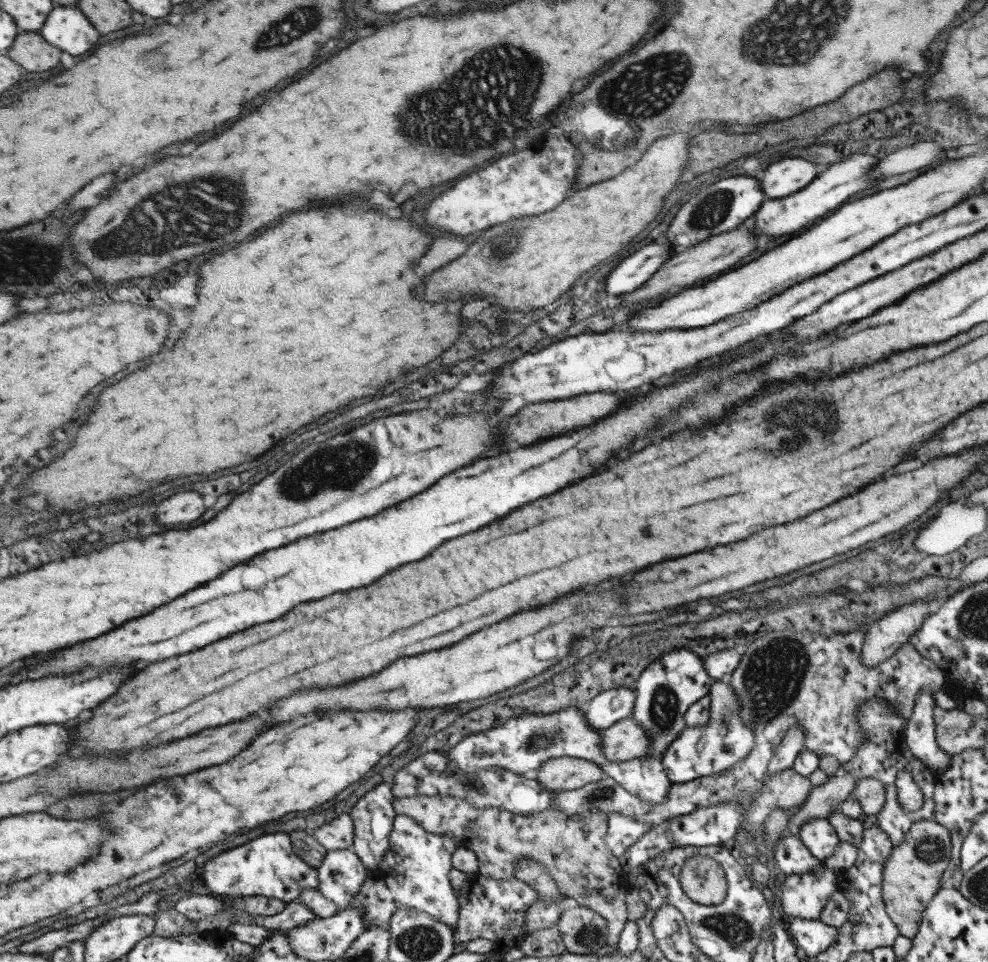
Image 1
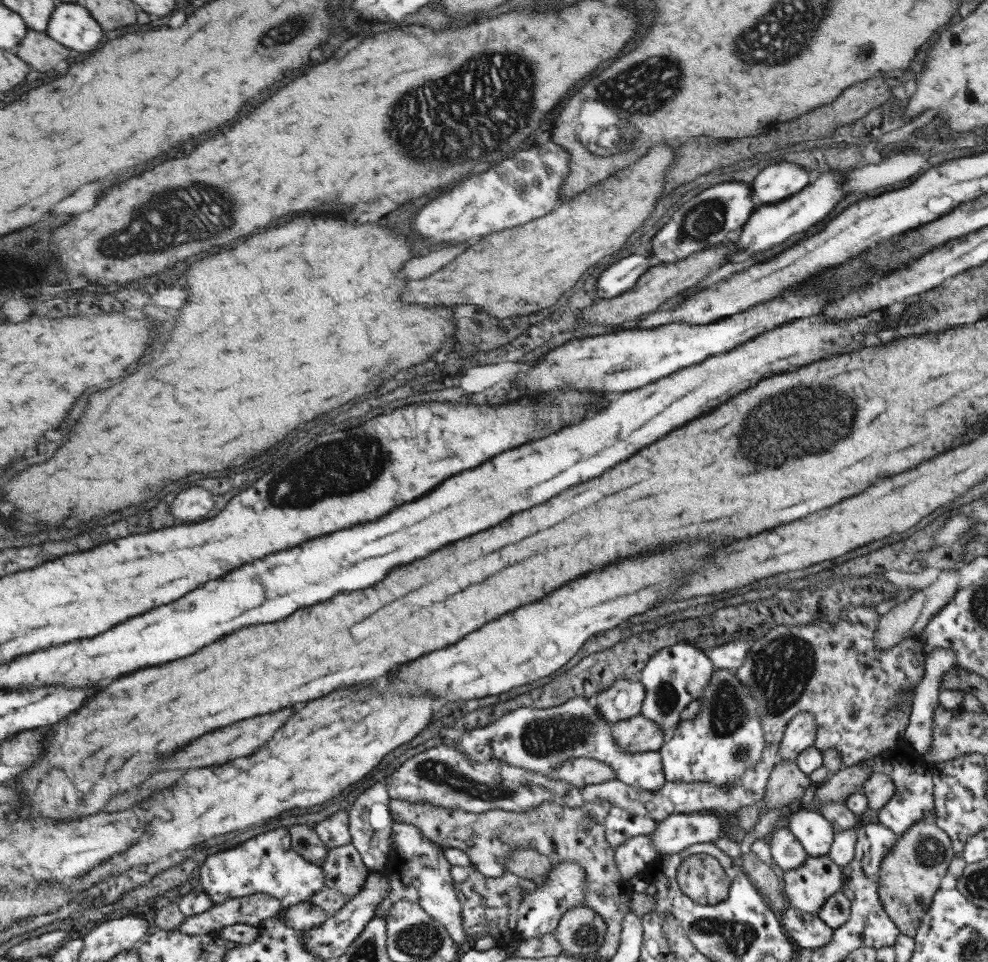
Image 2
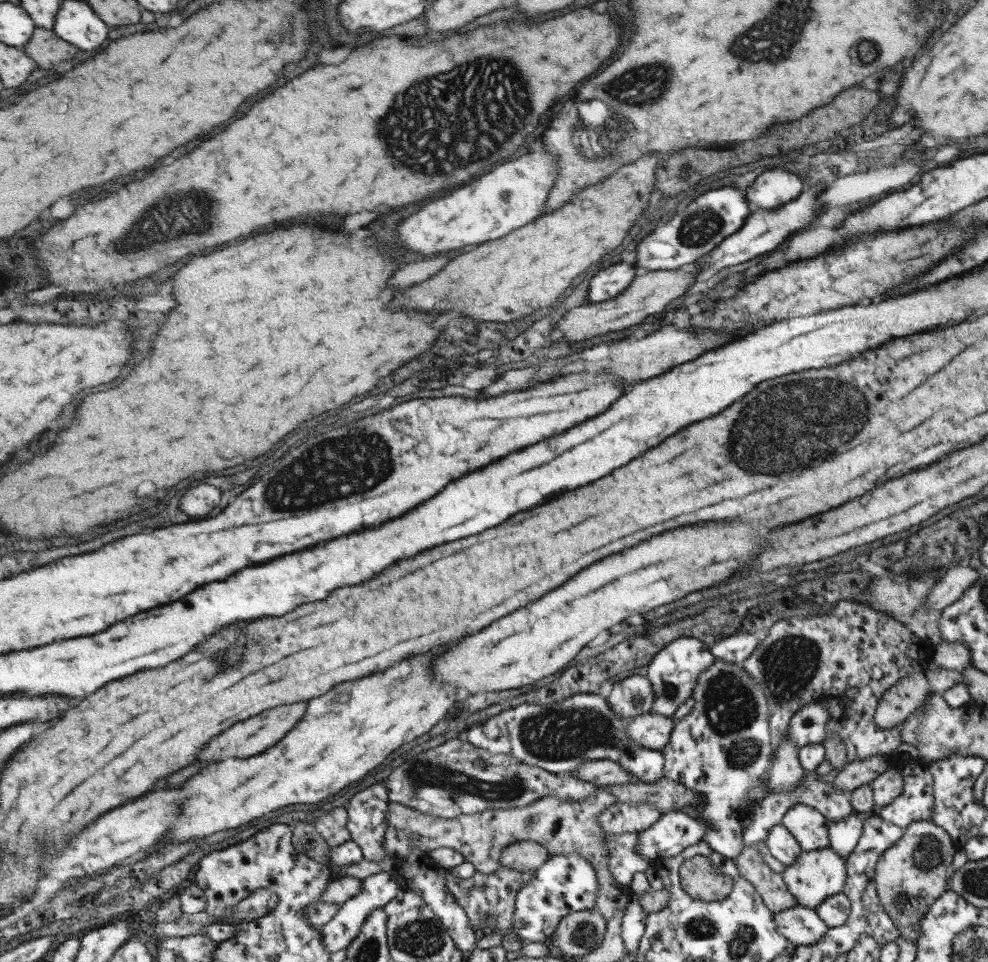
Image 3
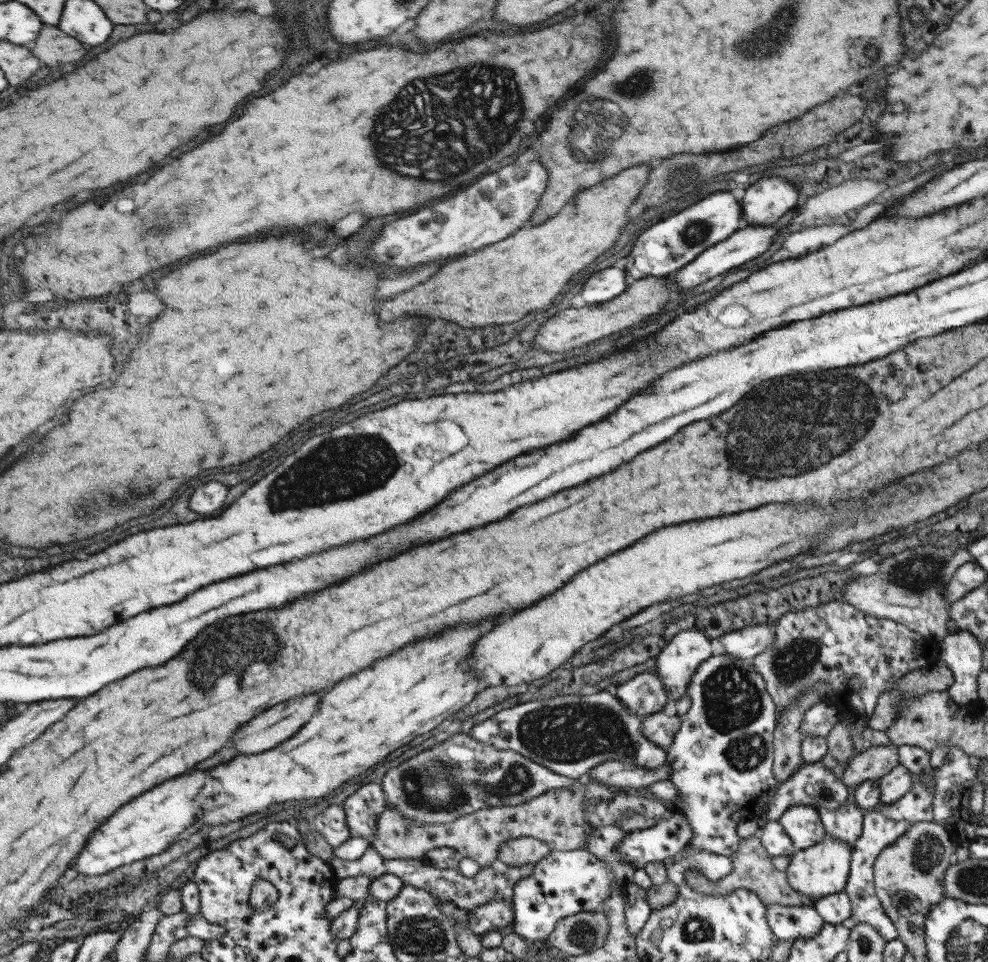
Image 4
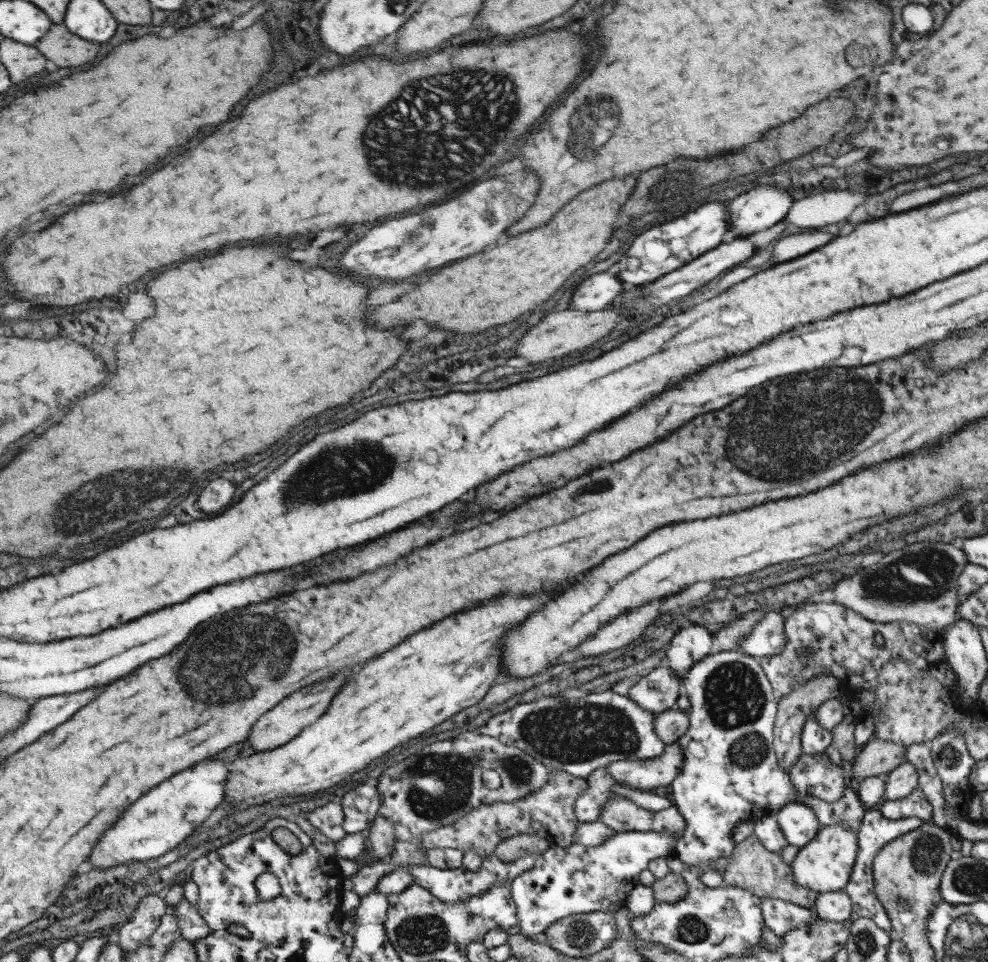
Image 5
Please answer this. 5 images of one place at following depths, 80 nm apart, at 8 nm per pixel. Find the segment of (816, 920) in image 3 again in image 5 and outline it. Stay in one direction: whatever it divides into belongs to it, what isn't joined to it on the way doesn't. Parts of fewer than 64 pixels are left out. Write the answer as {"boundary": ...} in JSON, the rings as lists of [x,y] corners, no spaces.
{"boundary":[[[759,898],[762,921],[773,934],[784,936],[791,928],[809,926],[818,919],[813,909],[777,898]]]}

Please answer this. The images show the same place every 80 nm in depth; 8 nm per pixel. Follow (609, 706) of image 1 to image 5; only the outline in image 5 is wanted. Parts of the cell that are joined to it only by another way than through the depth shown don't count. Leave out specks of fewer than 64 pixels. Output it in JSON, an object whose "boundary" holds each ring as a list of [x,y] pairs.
{"boundary":[[[661,665],[629,686],[626,696],[647,712],[660,713],[675,704],[680,683],[676,674]]]}

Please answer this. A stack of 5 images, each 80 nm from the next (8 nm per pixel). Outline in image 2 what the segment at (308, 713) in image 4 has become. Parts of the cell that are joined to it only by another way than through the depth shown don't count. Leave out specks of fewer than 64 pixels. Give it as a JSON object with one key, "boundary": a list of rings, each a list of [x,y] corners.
{"boundary":[[[285,708],[281,712],[273,712],[273,714],[265,714],[265,716],[257,716],[251,720],[243,720],[237,724],[231,724],[229,728],[221,728],[217,732],[209,732],[205,734],[205,738],[197,738],[193,742],[189,742],[189,746],[181,752],[175,752],[171,756],[167,756],[161,764],[157,764],[159,770],[175,770],[175,768],[203,768],[203,766],[215,766],[215,764],[225,764],[229,760],[235,760],[239,756],[249,756],[255,750],[259,750],[263,744],[267,744],[267,740],[295,714],[293,708]]]}

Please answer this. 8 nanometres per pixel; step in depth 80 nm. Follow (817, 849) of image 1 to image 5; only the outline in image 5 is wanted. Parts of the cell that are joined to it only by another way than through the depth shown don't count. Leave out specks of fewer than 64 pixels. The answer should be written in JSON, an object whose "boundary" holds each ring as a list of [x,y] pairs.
{"boundary":[[[787,803],[773,814],[779,830],[791,846],[805,846],[820,829],[813,811],[801,803]]]}

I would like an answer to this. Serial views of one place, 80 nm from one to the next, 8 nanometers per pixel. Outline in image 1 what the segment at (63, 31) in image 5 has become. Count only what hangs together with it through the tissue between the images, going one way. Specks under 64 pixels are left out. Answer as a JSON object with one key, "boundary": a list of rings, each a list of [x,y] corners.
{"boundary":[[[39,32],[19,34],[16,42],[6,52],[13,60],[17,60],[17,64],[21,64],[26,72],[51,70],[63,54],[59,48],[49,44],[49,41],[45,40]]]}

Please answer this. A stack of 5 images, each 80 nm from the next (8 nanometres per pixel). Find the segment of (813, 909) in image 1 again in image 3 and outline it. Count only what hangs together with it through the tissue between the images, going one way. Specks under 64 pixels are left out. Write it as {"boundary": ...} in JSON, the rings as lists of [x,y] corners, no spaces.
{"boundary":[[[830,846],[809,852],[800,851],[800,855],[783,870],[782,878],[789,894],[793,895],[797,905],[814,909],[828,896],[842,892],[847,874],[841,858]]]}

